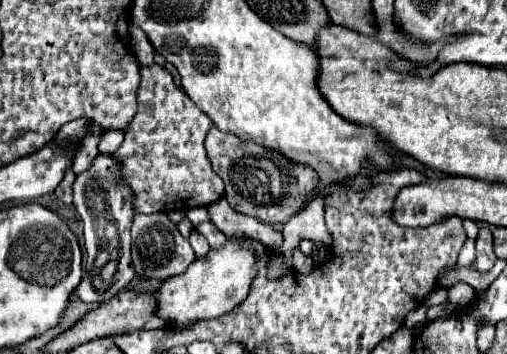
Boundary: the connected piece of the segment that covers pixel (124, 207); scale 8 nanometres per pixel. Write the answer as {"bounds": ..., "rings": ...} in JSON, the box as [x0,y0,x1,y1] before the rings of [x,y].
{"bounds":[73,154,135,304],"rings":[[[99,154],[87,172],[77,174],[77,180],[73,184],[73,204],[83,218],[87,266],[83,272],[83,280],[75,292],[85,304],[101,304],[111,300],[121,290],[125,290],[135,276],[129,234],[131,218],[135,216],[131,202],[131,190],[117,182],[117,164],[113,156]]]}

